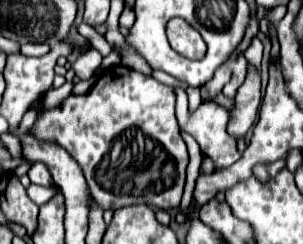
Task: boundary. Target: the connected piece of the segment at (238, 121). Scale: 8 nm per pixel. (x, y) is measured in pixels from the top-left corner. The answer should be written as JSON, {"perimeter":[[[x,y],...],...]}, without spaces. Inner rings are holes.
{"perimeter":[[[252,65],[248,67],[246,81],[238,89],[234,101],[236,101],[236,107],[230,111],[232,113],[232,121],[230,121],[230,129],[228,131],[236,139],[240,139],[242,135],[246,135],[246,131],[256,121],[258,107],[260,107],[260,75],[256,73],[256,69]]]}

